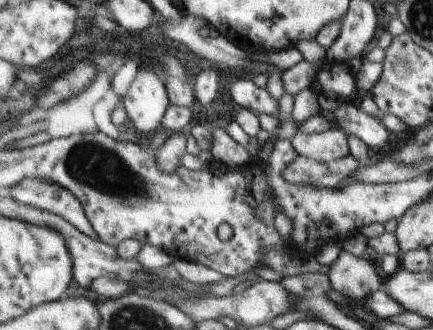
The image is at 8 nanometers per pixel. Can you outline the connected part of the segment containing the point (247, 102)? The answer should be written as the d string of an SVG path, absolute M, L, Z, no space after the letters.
M239 79L230 87L231 99L242 108L250 109L258 115L277 115L281 113L279 102L269 96L267 88L262 89L251 79Z

